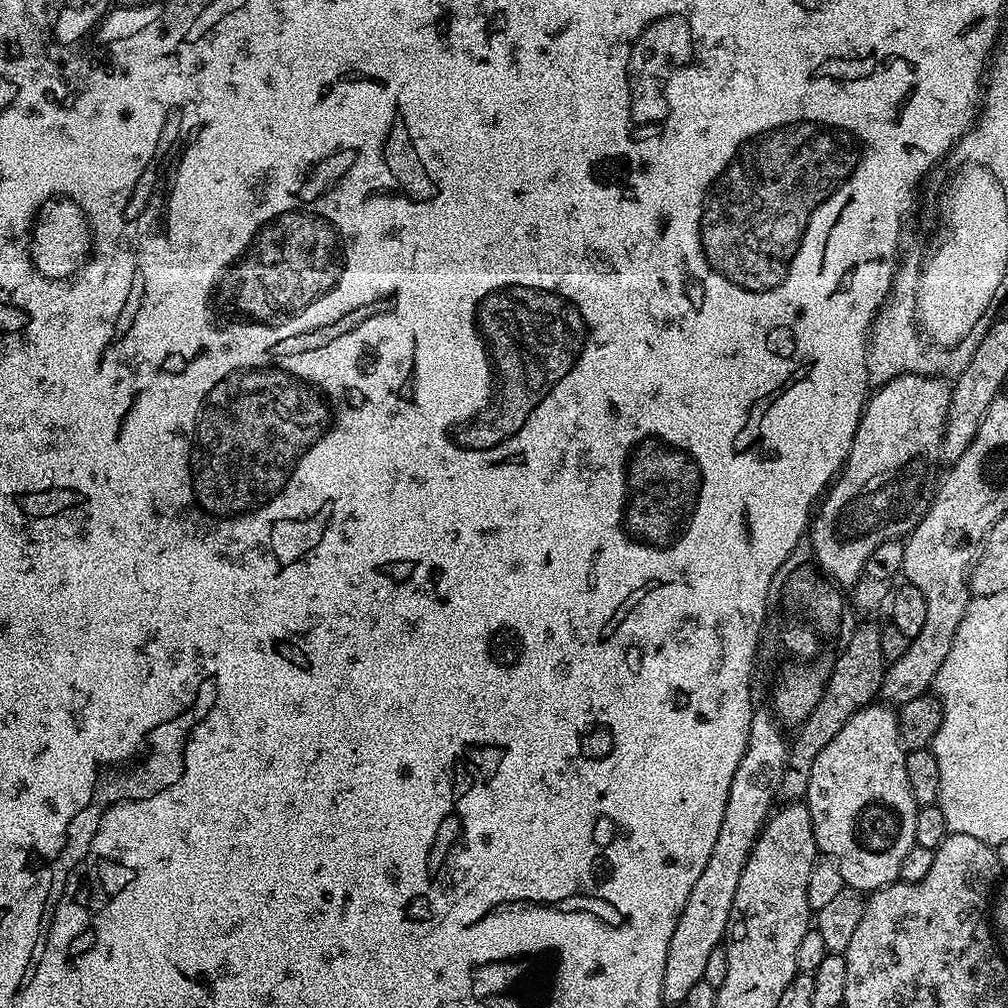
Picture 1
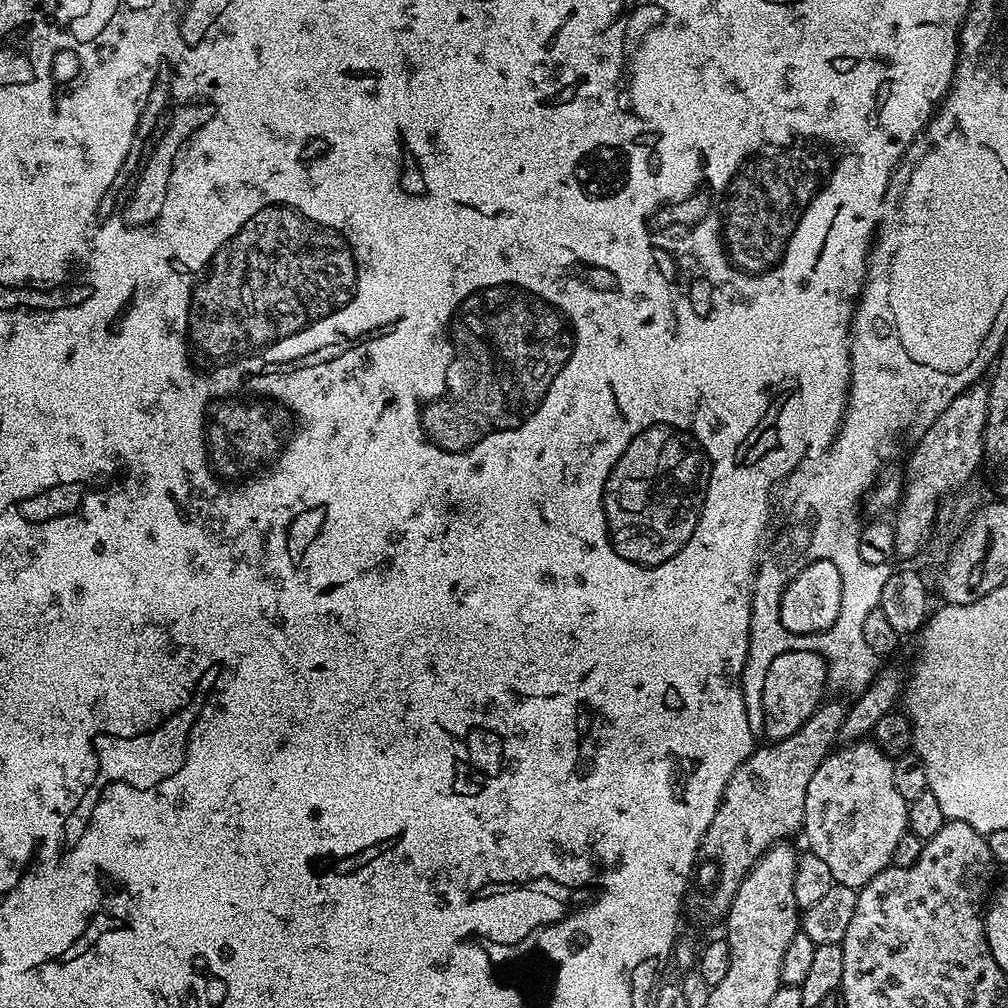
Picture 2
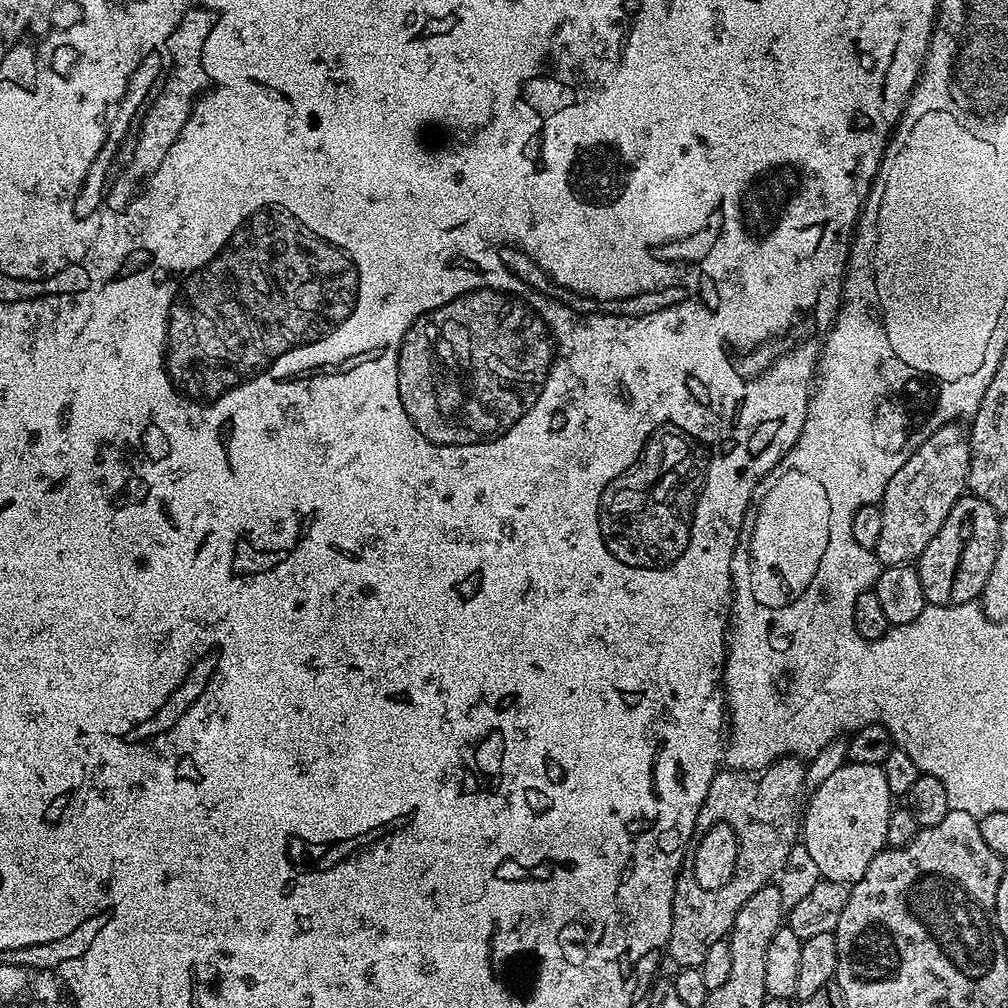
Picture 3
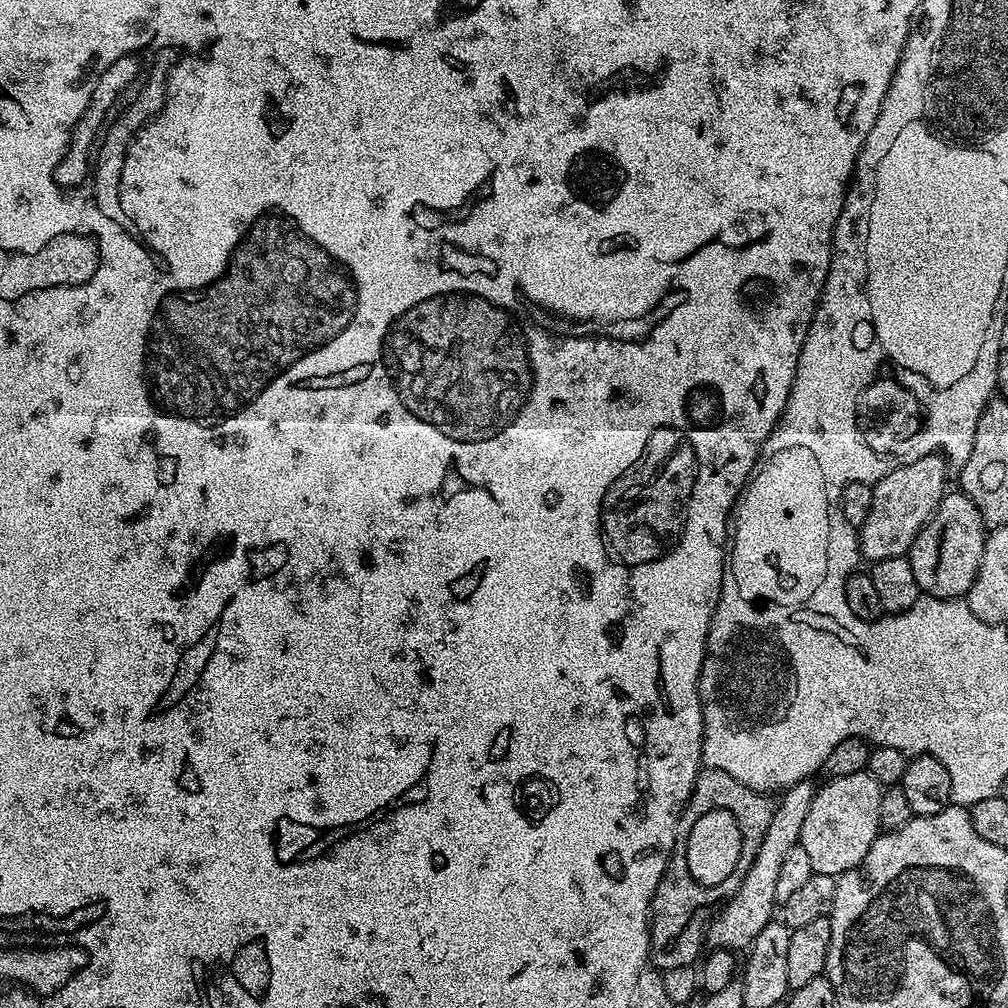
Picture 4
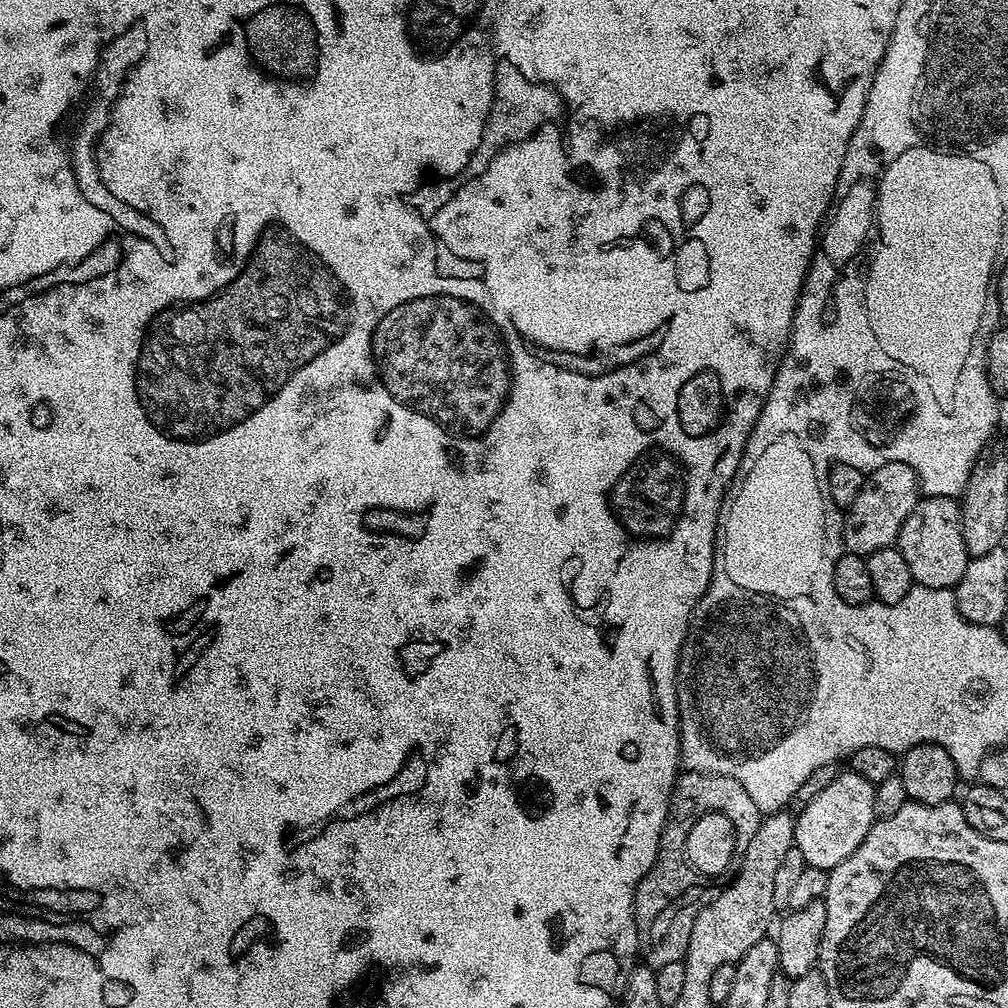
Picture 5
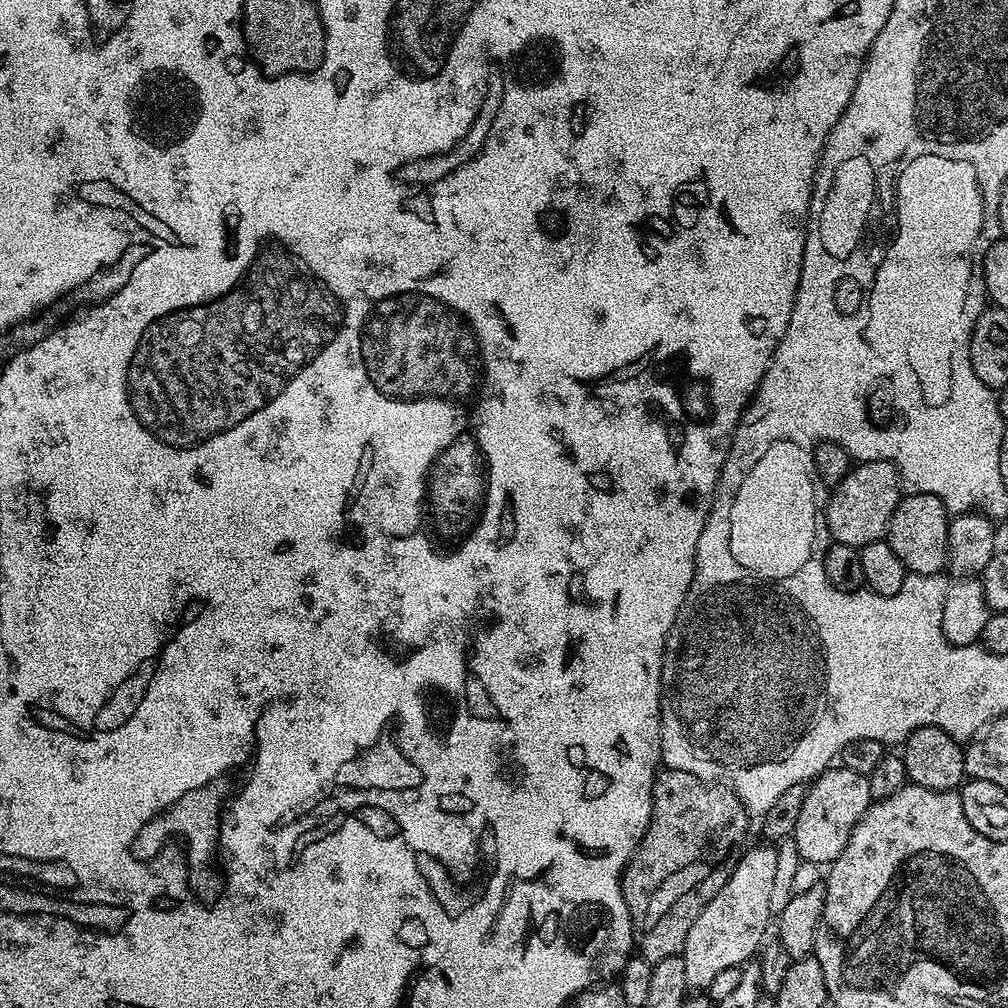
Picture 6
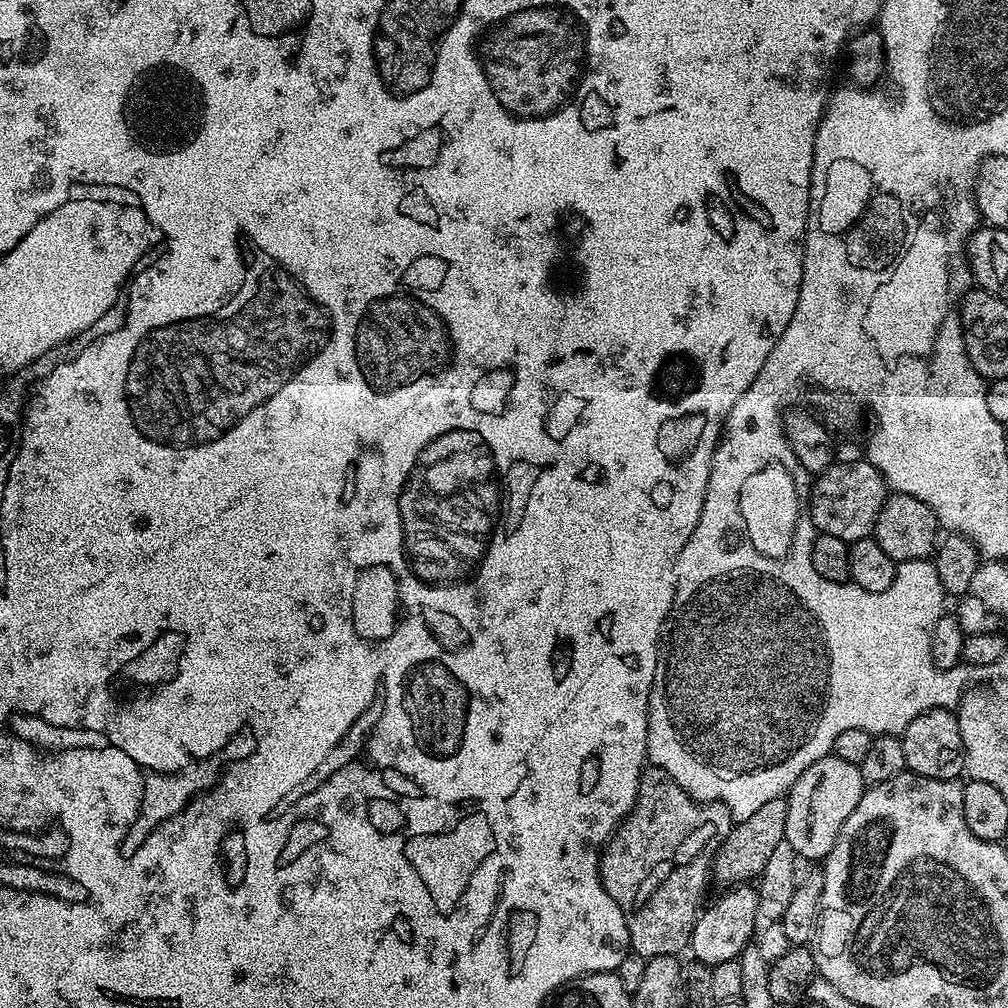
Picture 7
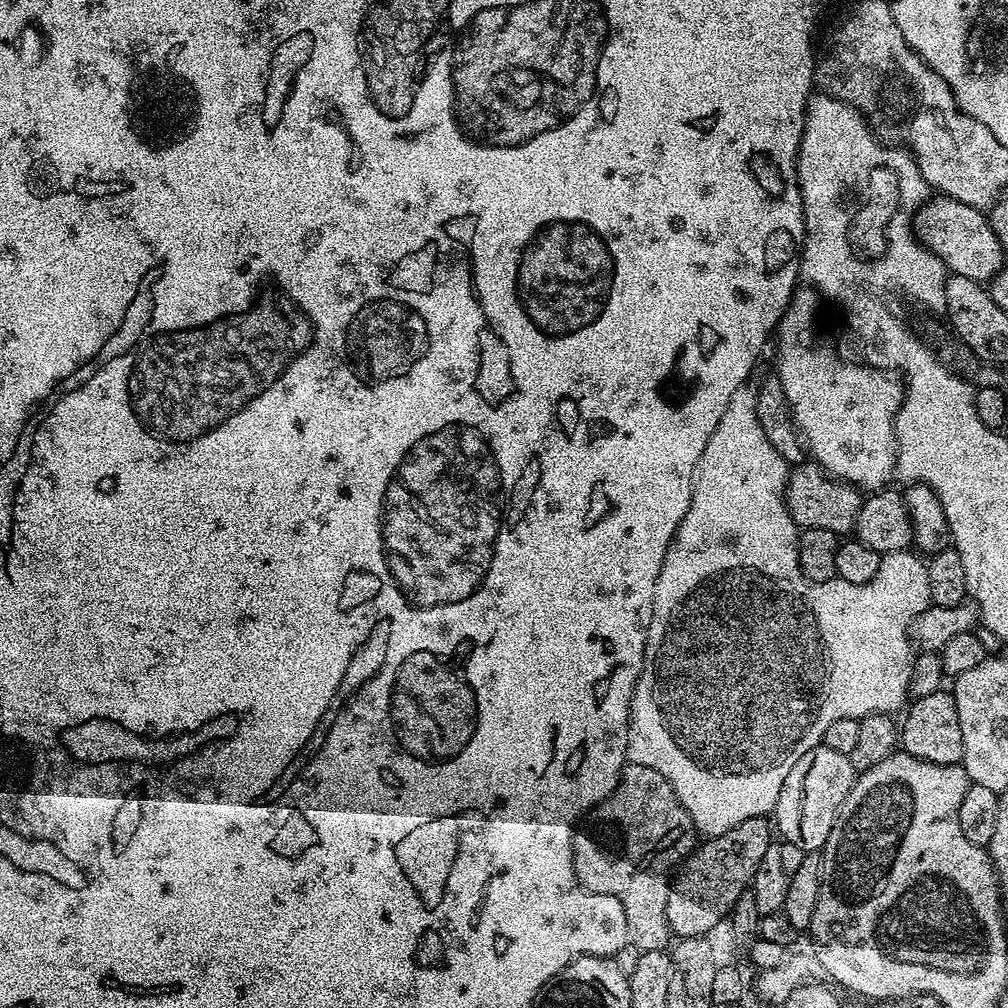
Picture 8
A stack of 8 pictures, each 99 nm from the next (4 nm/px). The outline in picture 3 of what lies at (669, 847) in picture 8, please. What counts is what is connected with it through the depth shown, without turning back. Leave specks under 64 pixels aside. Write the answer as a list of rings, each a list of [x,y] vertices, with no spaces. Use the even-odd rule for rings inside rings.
[[[784,756],[762,772],[717,771],[706,794],[706,802],[702,802],[702,810],[698,810],[696,826],[700,830],[716,824],[731,827],[739,845],[736,865],[733,866],[733,876],[717,892],[702,890],[694,880],[691,867],[681,867],[674,890],[672,925],[666,949],[666,956],[676,963],[677,969],[699,968],[702,958],[706,958],[706,950],[731,933],[734,918],[738,910],[746,906],[750,894],[765,888],[782,870],[786,854],[790,854],[792,847],[798,843],[802,832],[798,809],[802,804],[805,769],[803,759]]]

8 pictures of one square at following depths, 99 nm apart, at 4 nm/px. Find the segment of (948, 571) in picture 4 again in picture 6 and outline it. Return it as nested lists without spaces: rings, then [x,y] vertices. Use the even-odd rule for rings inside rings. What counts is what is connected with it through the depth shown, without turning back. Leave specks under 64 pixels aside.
[[[930,493],[905,495],[898,502],[888,523],[886,539],[890,550],[902,558],[909,573],[935,576],[945,571],[948,563],[948,522],[950,513],[942,498]]]

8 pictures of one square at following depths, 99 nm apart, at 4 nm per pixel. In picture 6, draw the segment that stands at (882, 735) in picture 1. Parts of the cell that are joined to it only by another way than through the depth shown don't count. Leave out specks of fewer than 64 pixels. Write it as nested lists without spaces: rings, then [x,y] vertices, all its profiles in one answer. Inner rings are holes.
[[[832,766],[821,772],[807,785],[802,814],[798,814],[794,839],[801,860],[831,865],[842,854],[854,826],[871,803],[873,799],[866,776],[854,774],[854,770],[846,770],[843,766]]]

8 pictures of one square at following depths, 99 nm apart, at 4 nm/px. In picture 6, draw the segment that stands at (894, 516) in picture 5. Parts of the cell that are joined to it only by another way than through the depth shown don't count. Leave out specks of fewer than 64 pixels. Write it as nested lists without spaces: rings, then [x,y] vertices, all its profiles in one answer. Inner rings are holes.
[[[865,460],[849,467],[846,478],[831,489],[832,497],[827,497],[824,521],[828,524],[828,535],[837,544],[845,544],[859,550],[875,540],[885,539],[888,523],[902,499],[899,471],[890,460]]]

